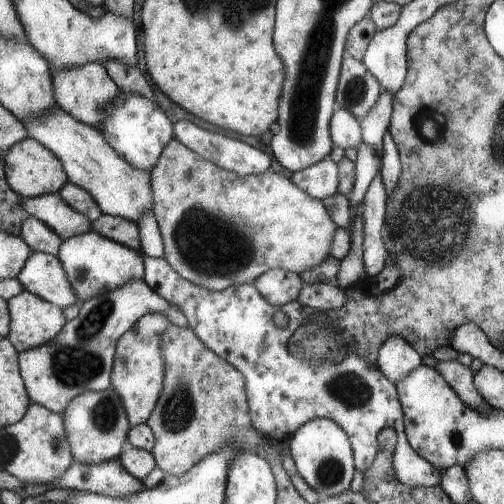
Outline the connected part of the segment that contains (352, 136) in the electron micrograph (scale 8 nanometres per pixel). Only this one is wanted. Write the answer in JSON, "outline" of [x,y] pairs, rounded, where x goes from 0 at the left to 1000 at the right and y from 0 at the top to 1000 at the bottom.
{"outline":[[[667,214],[657,236],[657,278],[663,290],[708,294],[718,280],[714,238],[702,232],[688,216]]]}

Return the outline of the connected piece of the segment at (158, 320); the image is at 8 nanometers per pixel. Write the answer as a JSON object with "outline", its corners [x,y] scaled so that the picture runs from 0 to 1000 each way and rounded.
{"outline":[[[296,621],[244,669],[232,696],[224,770],[244,790],[260,845],[292,839],[323,778],[329,726],[323,714],[321,663],[337,633],[325,621]]]}

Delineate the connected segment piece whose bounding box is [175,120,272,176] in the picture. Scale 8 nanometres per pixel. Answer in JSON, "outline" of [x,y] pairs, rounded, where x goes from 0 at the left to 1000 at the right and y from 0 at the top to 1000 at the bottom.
{"outline":[[[373,238],[349,242],[347,270],[355,282],[393,304],[397,312],[478,349],[512,347],[538,337],[540,313],[528,302],[520,302],[520,298],[512,298],[512,294],[504,294],[480,278],[462,278],[440,266],[425,266],[417,258],[401,258],[397,250],[389,250]]]}

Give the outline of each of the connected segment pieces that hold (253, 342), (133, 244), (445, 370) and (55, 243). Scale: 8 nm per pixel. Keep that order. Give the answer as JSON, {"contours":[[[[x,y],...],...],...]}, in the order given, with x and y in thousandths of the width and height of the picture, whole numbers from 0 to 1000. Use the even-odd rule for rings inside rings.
{"contours":[[[[325,510],[288,512],[288,548],[284,556],[323,589],[337,605],[351,609],[369,627],[375,651],[437,710],[466,726],[488,750],[488,778],[496,802],[498,841],[516,861],[546,859],[558,871],[575,869],[615,833],[647,829],[667,837],[690,865],[700,891],[704,929],[726,935],[746,913],[750,897],[750,863],[764,847],[780,847],[790,859],[782,897],[784,944],[802,962],[817,966],[861,966],[873,958],[873,933],[833,907],[825,893],[813,887],[806,849],[806,829],[800,821],[798,798],[792,794],[790,762],[762,746],[754,730],[722,716],[710,700],[692,704],[687,716],[659,720],[653,716],[615,716],[579,698],[579,667],[609,639],[619,623],[615,609],[601,607],[591,595],[579,595],[563,605],[540,605],[504,571],[500,560],[480,565],[460,565],[440,577],[405,573],[395,565],[357,550]],[[563,615],[573,629],[567,651],[554,651],[542,639],[544,621]]],[[[208,423],[196,437],[185,440],[185,458],[236,484],[246,484],[276,498],[278,476],[272,454],[274,448],[266,438],[244,431],[230,431],[216,423]]],[[[873,716],[863,728],[867,738],[877,742],[887,762],[903,774],[905,782],[929,802],[937,812],[972,812],[966,796],[944,772],[942,750],[937,746],[935,732],[921,728],[911,716]]],[[[58,431],[46,442],[46,476],[71,500],[85,498],[109,508],[121,504],[131,476],[95,444],[73,431]]]]}

